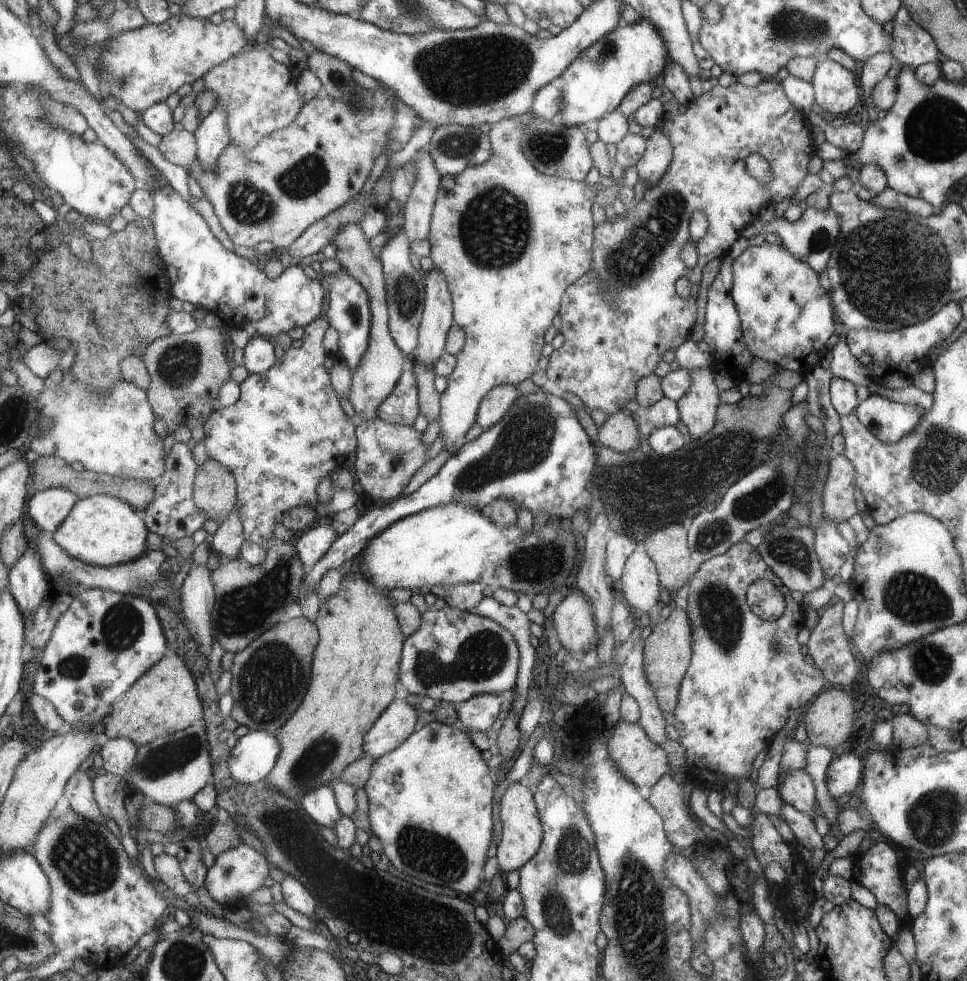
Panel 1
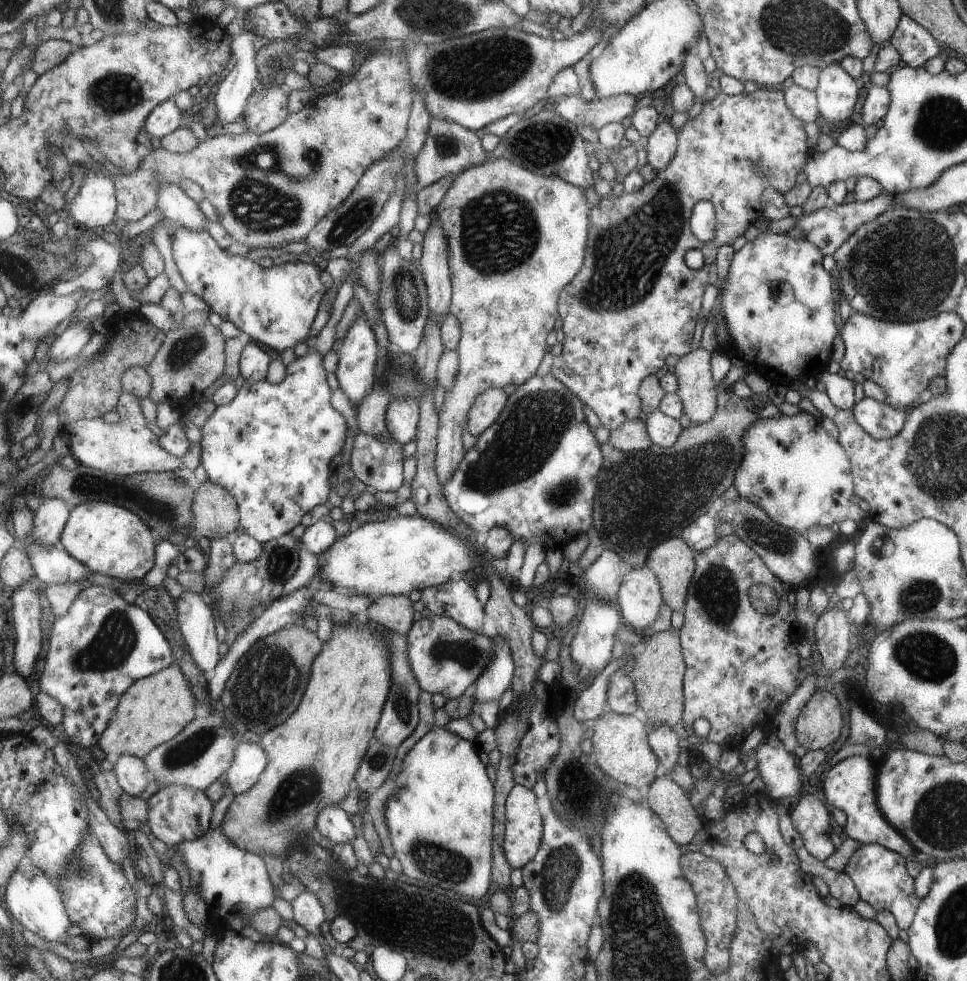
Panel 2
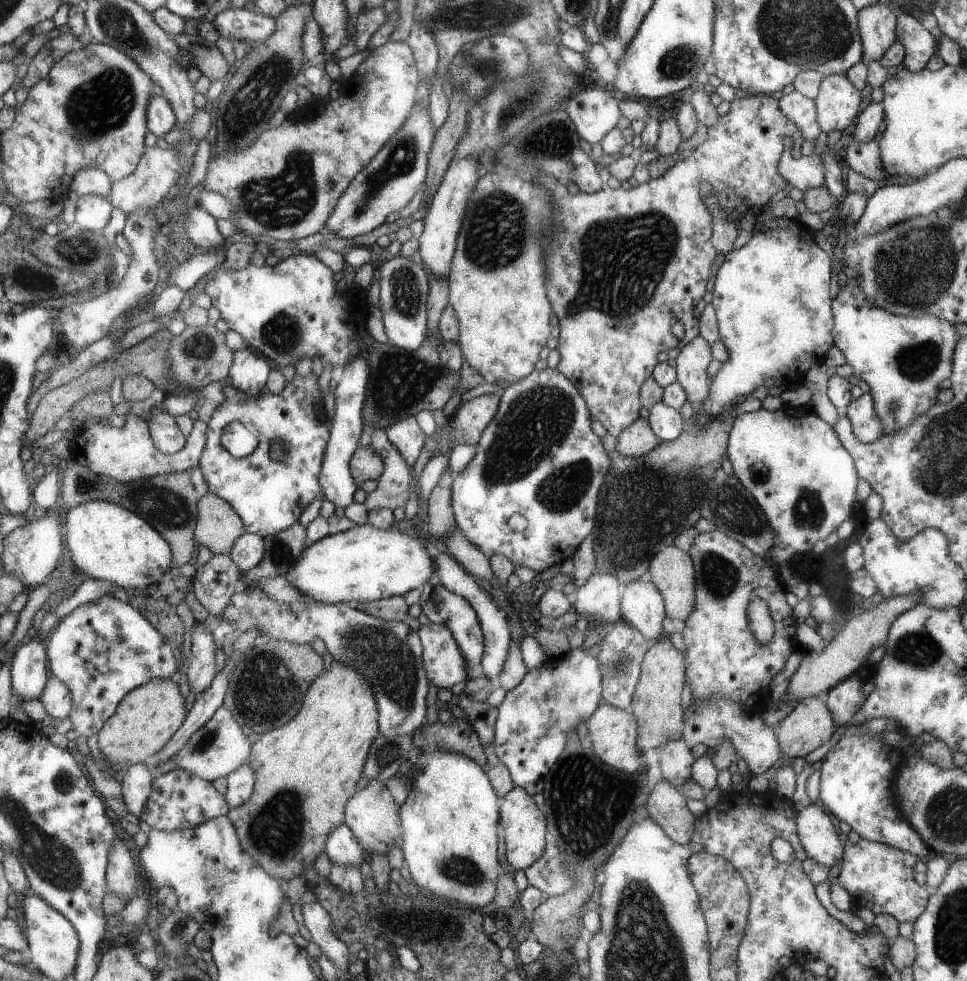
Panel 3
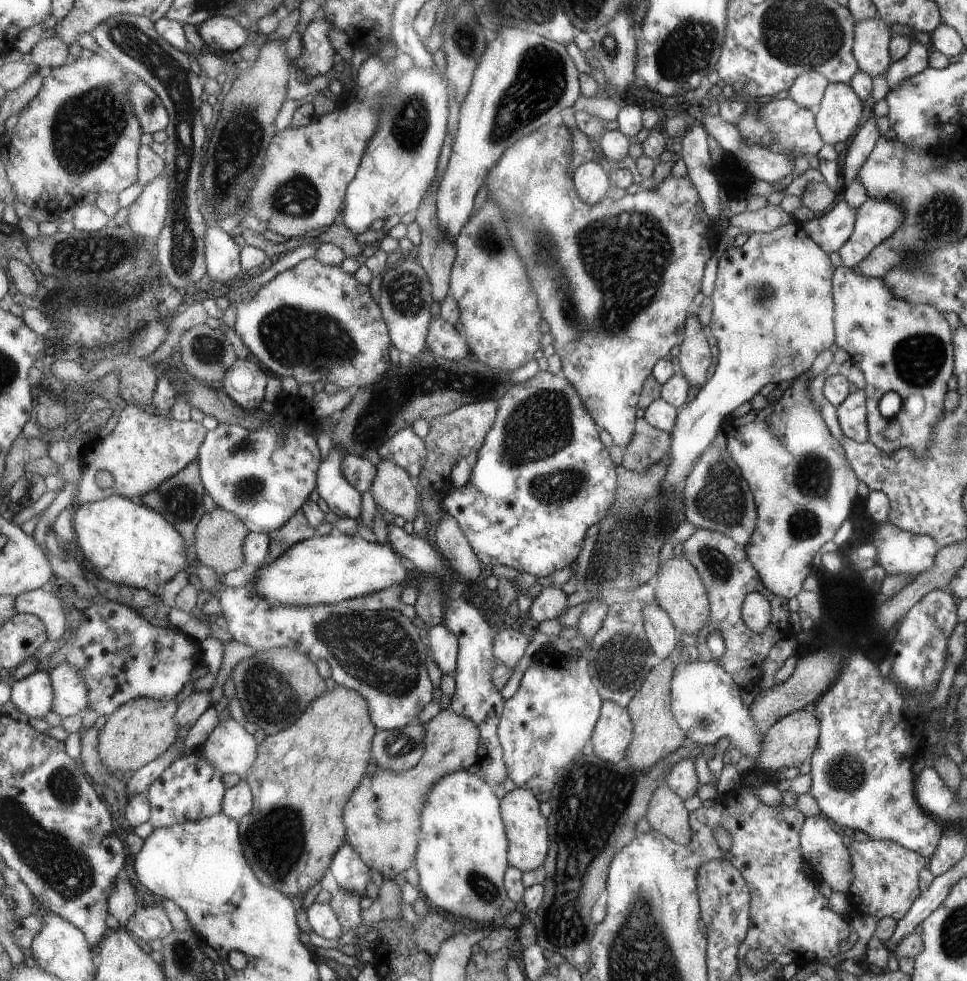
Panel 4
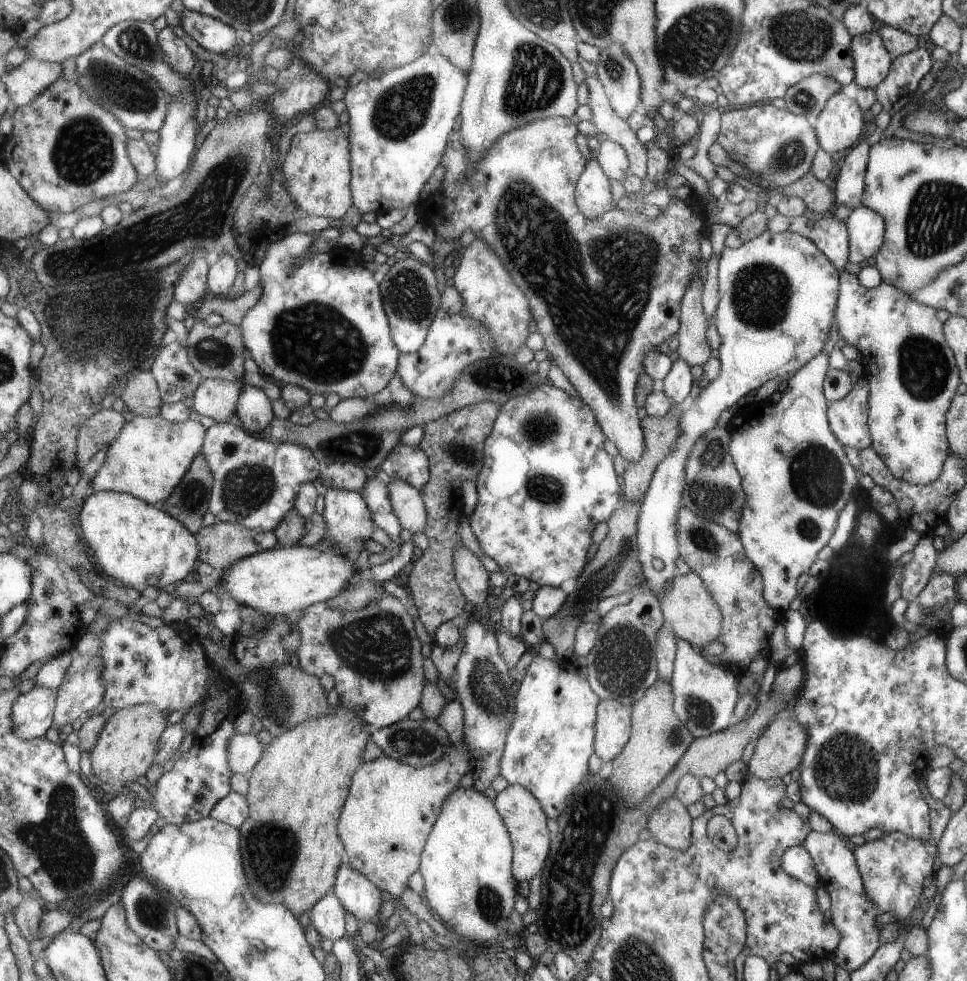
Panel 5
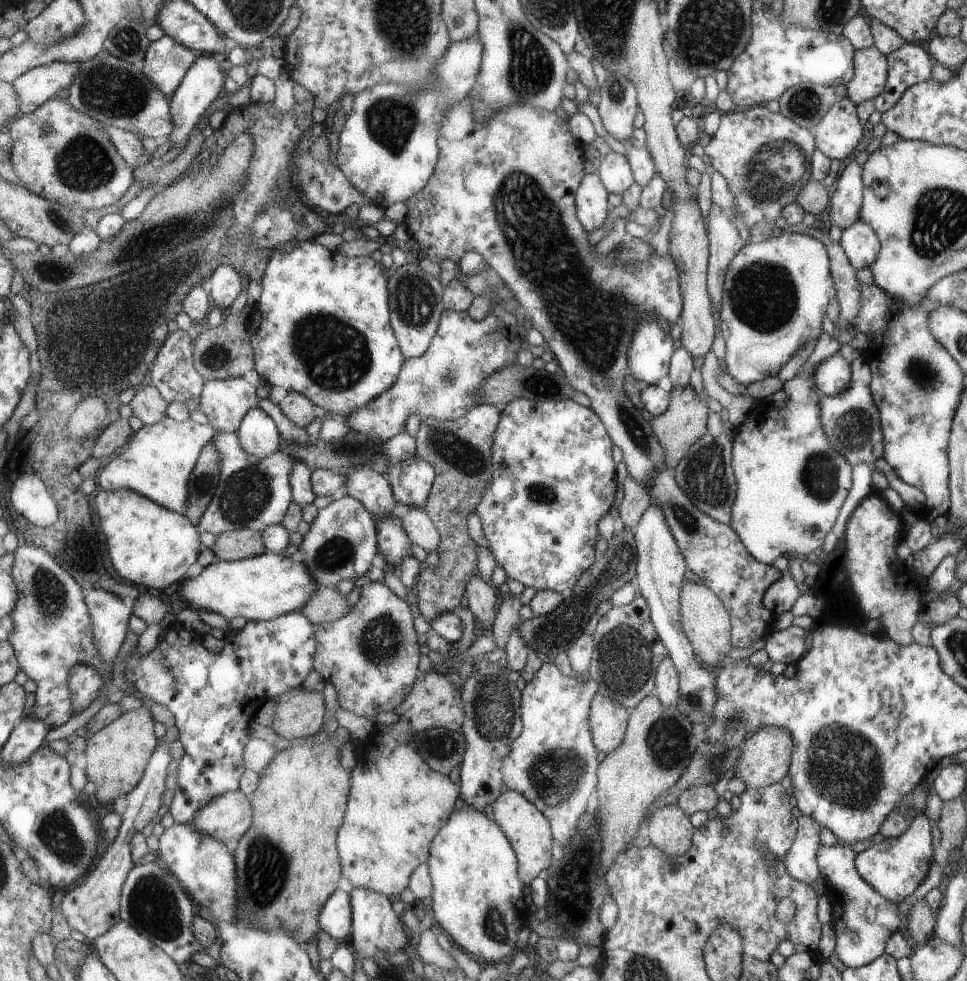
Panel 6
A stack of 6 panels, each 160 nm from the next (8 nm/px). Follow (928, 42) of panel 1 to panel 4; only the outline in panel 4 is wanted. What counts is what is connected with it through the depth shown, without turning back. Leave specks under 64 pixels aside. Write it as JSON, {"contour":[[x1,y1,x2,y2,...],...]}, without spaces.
{"contour":[[892,25,893,34,900,34,910,38,909,52,899,60,892,61,885,74,885,82,888,90,893,90,902,81,928,67,928,54,926,45,921,44,917,34,913,34,909,27,903,25]]}

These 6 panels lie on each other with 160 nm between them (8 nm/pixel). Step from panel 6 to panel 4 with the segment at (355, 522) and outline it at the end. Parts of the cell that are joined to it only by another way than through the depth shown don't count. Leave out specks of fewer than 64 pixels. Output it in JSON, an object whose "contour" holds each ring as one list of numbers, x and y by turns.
{"contour":[[340,447,331,448,329,456,320,464,316,490,338,518,353,518,358,521,361,516,363,496,353,486,343,472,344,458,347,456]]}

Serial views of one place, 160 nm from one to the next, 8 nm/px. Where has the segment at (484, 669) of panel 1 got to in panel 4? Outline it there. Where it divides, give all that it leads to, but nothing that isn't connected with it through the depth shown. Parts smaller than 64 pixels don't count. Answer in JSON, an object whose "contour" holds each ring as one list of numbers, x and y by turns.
{"contour":[[443,623,428,631,427,642,433,661,443,674,454,674,458,667,460,642,456,634]]}

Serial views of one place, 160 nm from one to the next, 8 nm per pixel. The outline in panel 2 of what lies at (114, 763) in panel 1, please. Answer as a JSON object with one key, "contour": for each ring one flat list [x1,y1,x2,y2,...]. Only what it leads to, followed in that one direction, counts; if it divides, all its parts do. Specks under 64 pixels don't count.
{"contour":[[125,753,118,758,114,771,125,792,138,797,151,780,155,780,154,772,149,770,141,757]]}

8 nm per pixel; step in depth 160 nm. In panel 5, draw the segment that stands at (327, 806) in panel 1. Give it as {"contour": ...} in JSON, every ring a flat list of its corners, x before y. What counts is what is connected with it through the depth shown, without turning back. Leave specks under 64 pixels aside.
{"contour":[[343,863,339,869,334,893,341,899,345,908,358,920,359,924,372,922,380,927,379,912,383,908,383,891,369,878]]}

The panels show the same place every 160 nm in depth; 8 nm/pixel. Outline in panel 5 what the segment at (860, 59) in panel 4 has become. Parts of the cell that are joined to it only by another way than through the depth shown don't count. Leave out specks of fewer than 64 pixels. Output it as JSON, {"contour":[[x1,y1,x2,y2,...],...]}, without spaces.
{"contour":[[877,24,868,33,851,37,851,53,855,66,852,82,859,88,875,90,891,68,892,55,884,46]]}

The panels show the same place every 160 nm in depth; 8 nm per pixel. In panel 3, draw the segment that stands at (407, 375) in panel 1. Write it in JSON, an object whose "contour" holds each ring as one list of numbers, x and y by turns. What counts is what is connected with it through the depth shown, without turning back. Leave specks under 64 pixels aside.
{"contour":[[417,417,398,420,386,431,393,444,401,451,409,466,412,467,417,462,417,458,421,456,421,452,425,448,425,440,428,437,428,434,421,428]]}

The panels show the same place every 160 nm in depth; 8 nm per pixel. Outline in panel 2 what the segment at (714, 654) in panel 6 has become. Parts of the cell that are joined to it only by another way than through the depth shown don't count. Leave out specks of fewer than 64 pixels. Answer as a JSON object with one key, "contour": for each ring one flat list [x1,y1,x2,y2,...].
{"contour":[[677,536,656,545,644,562,658,580,662,602,672,611,684,608,694,572,693,557,693,551]]}

